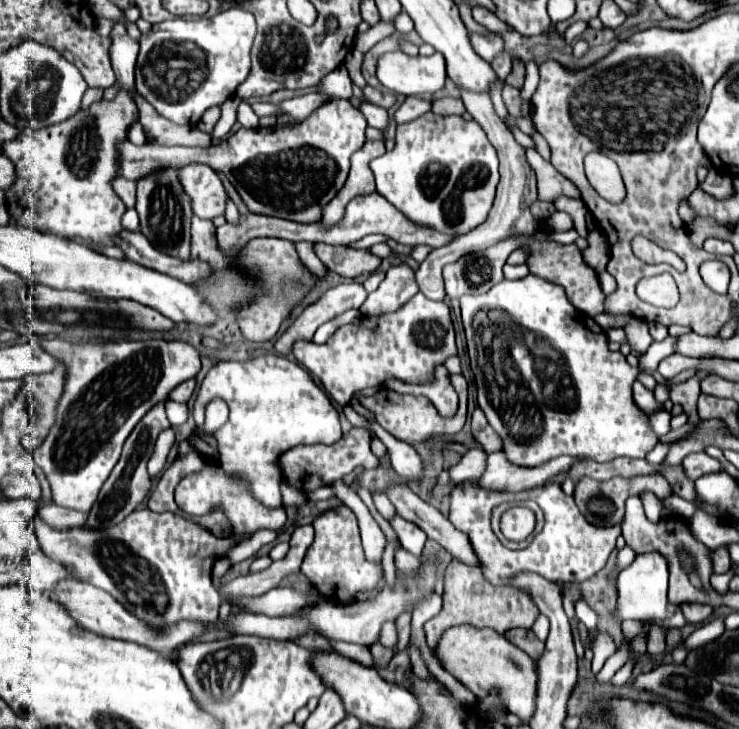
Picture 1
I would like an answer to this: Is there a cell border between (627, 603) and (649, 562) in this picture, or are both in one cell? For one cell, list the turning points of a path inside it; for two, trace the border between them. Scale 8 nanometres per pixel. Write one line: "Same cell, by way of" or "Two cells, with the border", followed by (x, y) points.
Same cell, by way of (633, 580)

